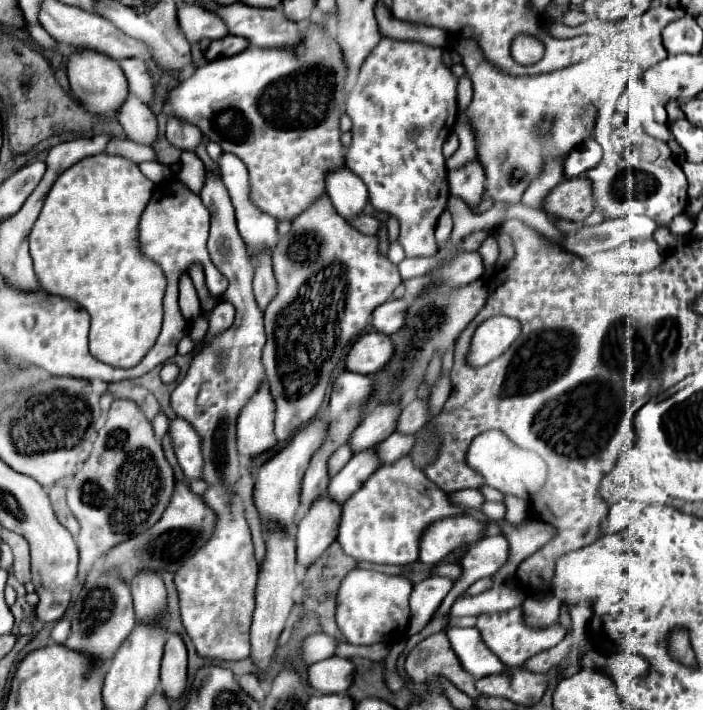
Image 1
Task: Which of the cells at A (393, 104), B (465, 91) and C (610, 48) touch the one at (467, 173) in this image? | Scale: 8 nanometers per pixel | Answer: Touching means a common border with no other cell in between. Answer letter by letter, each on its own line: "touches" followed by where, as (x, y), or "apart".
A: touches (447, 183)
B: apart
C: touches (485, 176)

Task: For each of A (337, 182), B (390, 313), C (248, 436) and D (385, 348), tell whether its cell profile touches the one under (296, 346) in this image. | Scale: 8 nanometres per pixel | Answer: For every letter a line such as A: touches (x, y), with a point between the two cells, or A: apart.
A: touches (334, 207)
B: touches (376, 307)
C: touches (275, 411)
D: touches (351, 345)

